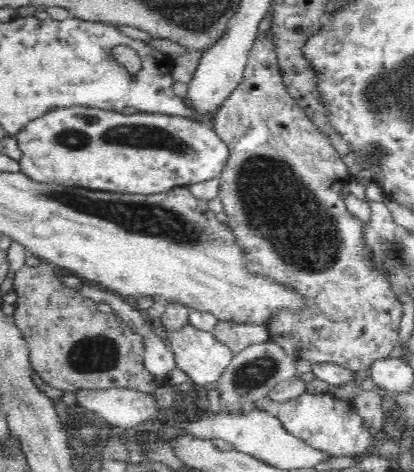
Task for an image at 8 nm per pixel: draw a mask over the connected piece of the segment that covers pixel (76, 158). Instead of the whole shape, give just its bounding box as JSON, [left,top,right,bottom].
[17,105,230,195]

